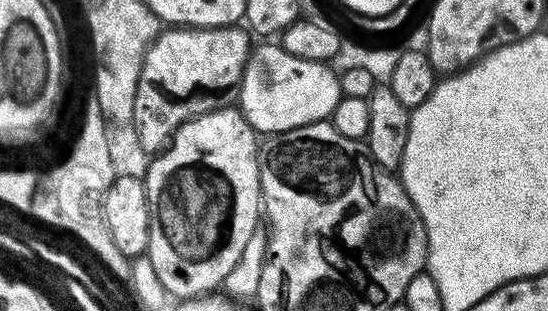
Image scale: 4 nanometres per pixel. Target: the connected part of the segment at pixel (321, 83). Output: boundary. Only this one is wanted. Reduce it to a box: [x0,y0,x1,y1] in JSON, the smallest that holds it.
[238,43,343,135]

